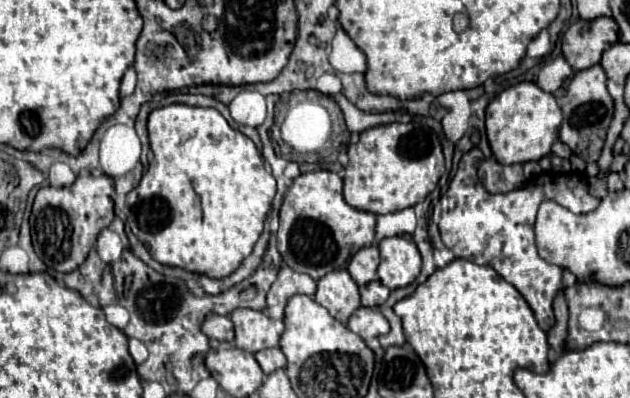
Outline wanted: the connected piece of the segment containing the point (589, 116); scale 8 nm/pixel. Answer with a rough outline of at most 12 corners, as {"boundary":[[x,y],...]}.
{"boundary":[[600,64],[560,98],[560,140],[586,162],[602,154],[614,116]]}

